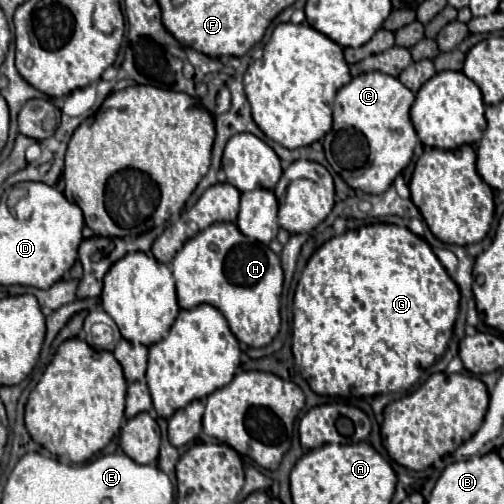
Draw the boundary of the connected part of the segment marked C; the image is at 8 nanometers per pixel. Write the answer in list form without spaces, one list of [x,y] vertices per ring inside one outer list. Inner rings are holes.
[[[366,72],[342,86],[334,100],[334,128],[324,138],[324,154],[344,182],[366,194],[382,194],[410,164],[420,143],[410,120],[410,108],[418,92],[410,92],[398,78],[382,72]]]

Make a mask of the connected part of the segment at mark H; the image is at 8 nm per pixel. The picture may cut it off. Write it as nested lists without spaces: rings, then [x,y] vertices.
[[[218,222],[190,238],[172,262],[178,304],[188,310],[198,304],[218,308],[234,336],[252,346],[268,346],[280,330],[281,261],[266,244],[242,236],[232,222]]]

